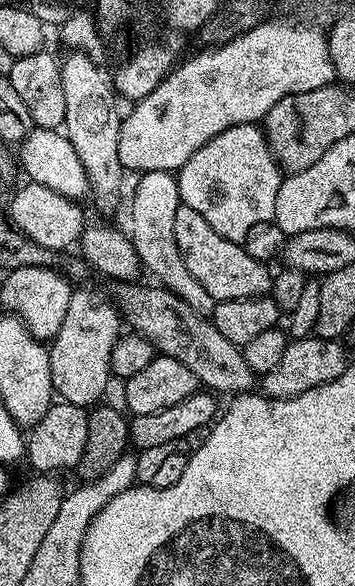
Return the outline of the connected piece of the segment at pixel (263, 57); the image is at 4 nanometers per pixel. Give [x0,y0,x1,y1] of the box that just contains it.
[117,18,336,173]

